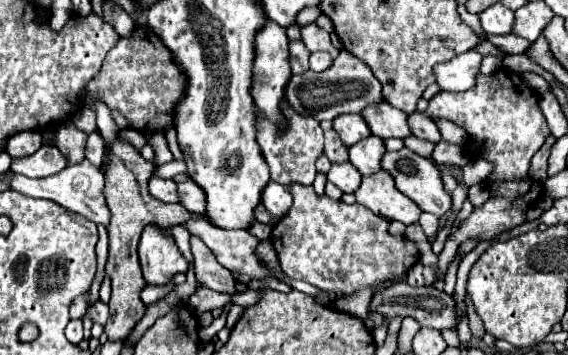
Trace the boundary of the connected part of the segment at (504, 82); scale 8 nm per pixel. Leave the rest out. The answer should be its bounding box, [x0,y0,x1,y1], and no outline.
[425,70,549,278]

